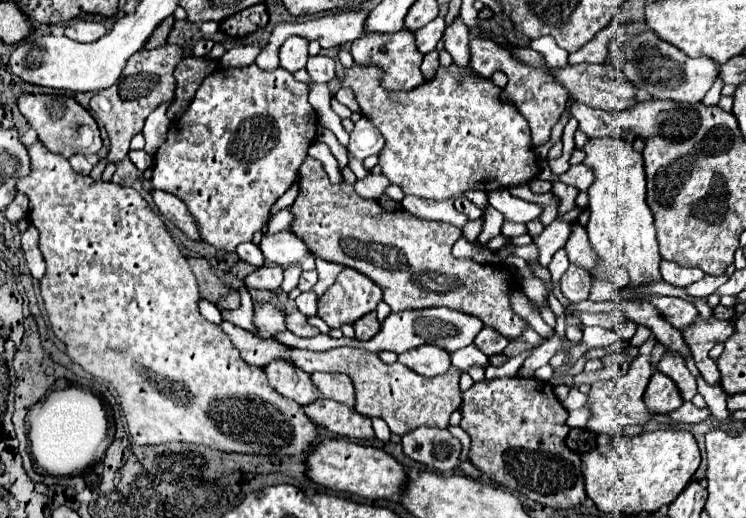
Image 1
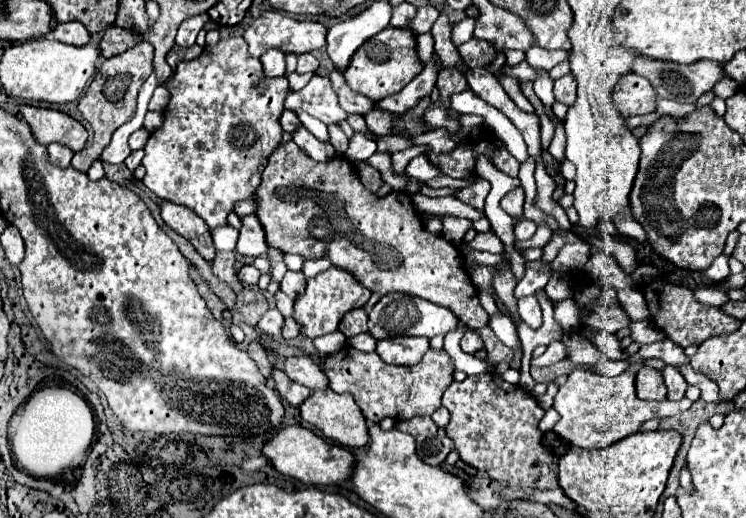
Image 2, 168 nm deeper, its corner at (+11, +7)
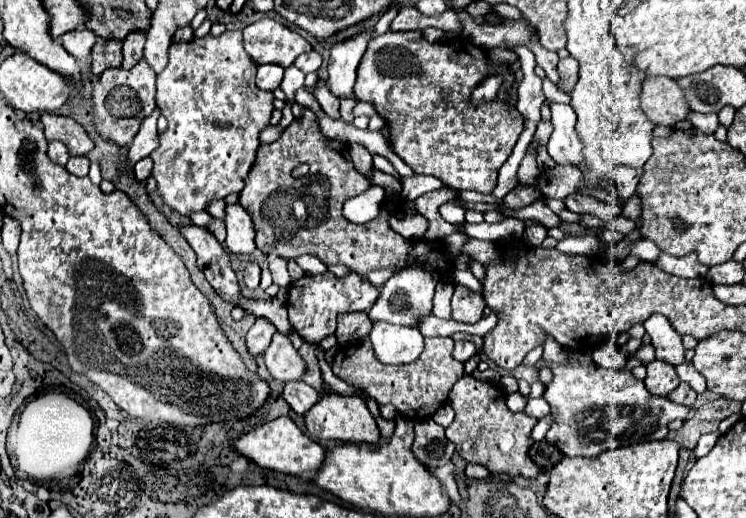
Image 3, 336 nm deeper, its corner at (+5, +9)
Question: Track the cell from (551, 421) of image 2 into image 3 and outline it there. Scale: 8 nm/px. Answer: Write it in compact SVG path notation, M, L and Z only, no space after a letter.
M548 414L547 416L538 420L538 423L534 426L534 433L532 433L532 437L534 437L536 441L542 441L542 439L546 437L546 433L549 430L552 423L553 417L551 414Z

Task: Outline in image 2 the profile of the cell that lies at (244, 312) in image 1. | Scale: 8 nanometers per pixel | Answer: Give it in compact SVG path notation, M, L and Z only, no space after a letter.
M388 293L384 295L370 311L370 335L374 339L388 339L398 335L416 335L416 337L436 337L446 335L450 329L458 327L458 319L452 315L452 311L434 305L430 301L424 301L420 297L412 297L408 293Z

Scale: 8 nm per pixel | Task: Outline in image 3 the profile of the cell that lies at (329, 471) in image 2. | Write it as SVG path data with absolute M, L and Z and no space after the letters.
M278 417L274 421L264 423L262 427L240 437L234 447L236 447L236 451L240 451L244 457L252 459L260 467L268 467L268 469L288 473L288 475L302 475L306 471L316 473L316 471L320 471L322 463L326 461L326 447L322 447L320 443L306 437L290 417Z

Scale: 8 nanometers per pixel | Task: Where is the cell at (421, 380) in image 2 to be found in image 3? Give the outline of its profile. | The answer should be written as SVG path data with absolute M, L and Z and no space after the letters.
M452 337L428 339L428 345L424 347L422 355L414 363L390 367L390 365L382 365L376 359L376 355L370 347L370 339L364 339L356 345L342 347L334 357L332 371L342 381L346 381L358 389L364 389L380 405L390 403L404 417L418 419L418 417L426 417L426 415L436 413L436 409L442 407L444 401L448 399L452 385L464 375L464 363L458 363L452 357L452 351L454 351Z

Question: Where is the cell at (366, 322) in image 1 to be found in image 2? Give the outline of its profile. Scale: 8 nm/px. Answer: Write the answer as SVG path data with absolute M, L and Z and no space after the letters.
M352 309L352 311L348 311L342 317L338 331L342 331L348 339L354 337L354 335L358 335L358 333L368 331L368 315L366 315L366 311L364 309Z

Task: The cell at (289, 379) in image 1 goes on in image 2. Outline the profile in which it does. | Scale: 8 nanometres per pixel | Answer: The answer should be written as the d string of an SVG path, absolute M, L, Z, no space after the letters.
M274 369L272 377L274 377L274 389L278 391L278 395L286 403L290 403L292 407L298 407L310 395L310 391L306 387L302 387L298 383L294 383L292 379L288 379L280 369Z

